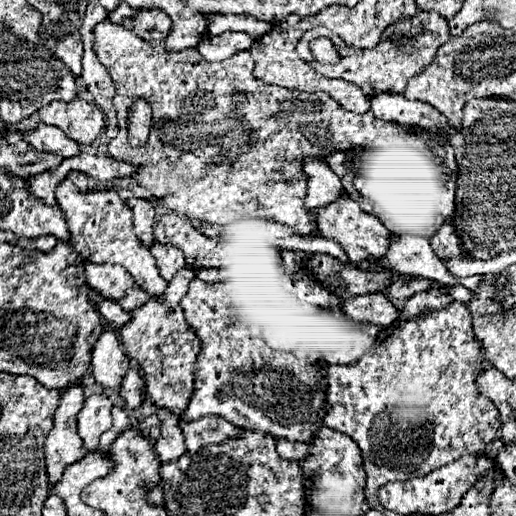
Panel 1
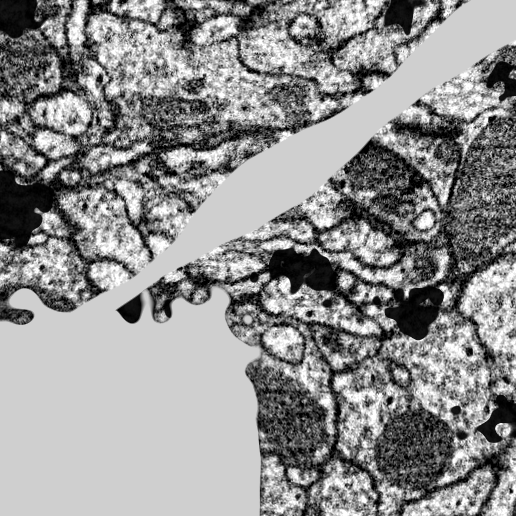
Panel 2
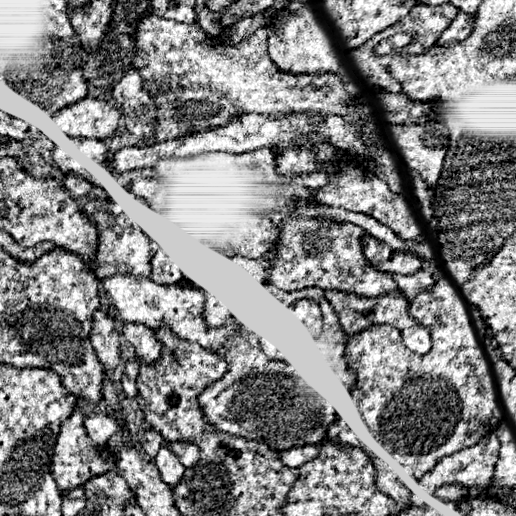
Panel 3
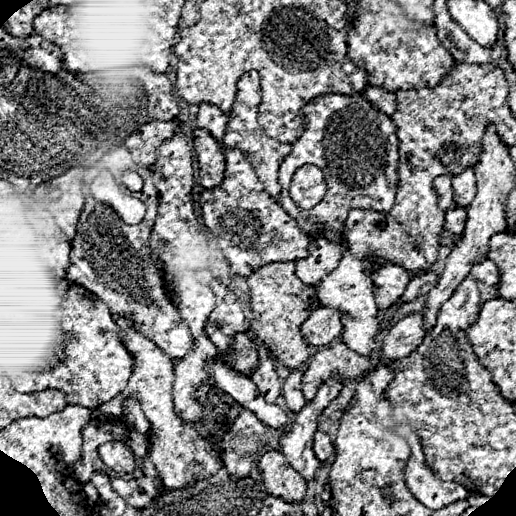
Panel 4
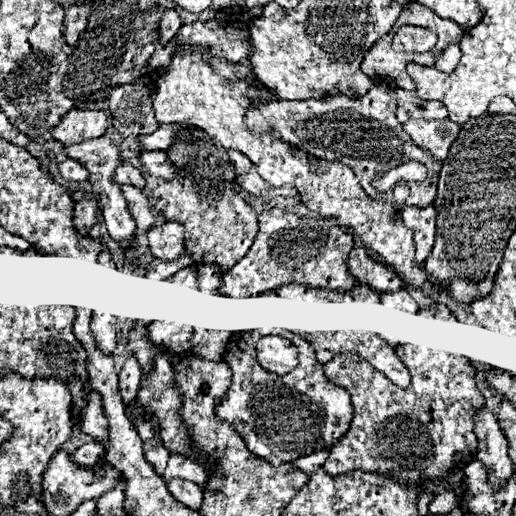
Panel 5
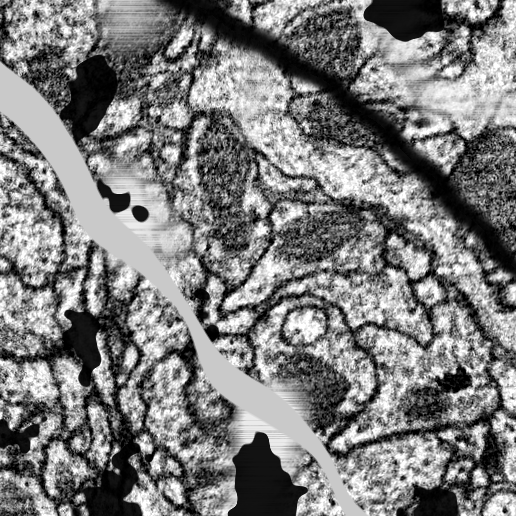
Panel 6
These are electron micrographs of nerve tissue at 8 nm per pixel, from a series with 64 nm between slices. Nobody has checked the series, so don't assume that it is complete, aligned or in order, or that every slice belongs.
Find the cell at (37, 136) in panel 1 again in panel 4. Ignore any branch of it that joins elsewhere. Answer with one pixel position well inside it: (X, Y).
(295, 444)

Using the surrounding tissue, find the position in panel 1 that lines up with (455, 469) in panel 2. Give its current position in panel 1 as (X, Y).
(436, 461)

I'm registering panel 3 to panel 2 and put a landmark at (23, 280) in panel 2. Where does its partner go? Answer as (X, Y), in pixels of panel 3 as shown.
(32, 292)

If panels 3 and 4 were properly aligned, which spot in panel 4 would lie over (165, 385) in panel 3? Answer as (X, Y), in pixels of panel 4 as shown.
(403, 250)

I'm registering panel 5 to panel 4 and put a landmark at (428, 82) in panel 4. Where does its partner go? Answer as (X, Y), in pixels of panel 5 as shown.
(288, 513)

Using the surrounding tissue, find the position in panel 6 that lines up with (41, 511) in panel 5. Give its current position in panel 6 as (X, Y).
(47, 488)

